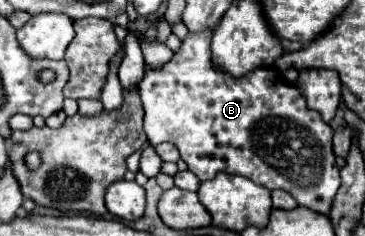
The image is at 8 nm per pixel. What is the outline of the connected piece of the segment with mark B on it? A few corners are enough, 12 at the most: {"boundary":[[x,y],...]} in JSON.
{"boundary":[[188,33],[140,83],[144,131],[200,181],[328,215],[332,129],[272,67],[212,69]]}

